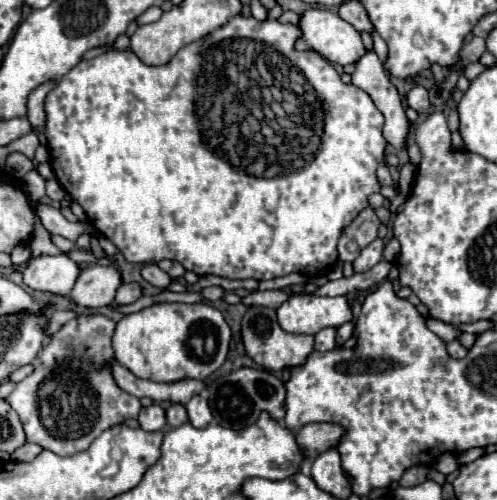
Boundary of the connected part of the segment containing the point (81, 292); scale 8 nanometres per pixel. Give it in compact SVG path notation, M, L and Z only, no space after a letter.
M92 264L80 270L80 276L70 292L70 300L84 308L102 308L114 302L116 288L120 286L120 274L112 266Z

